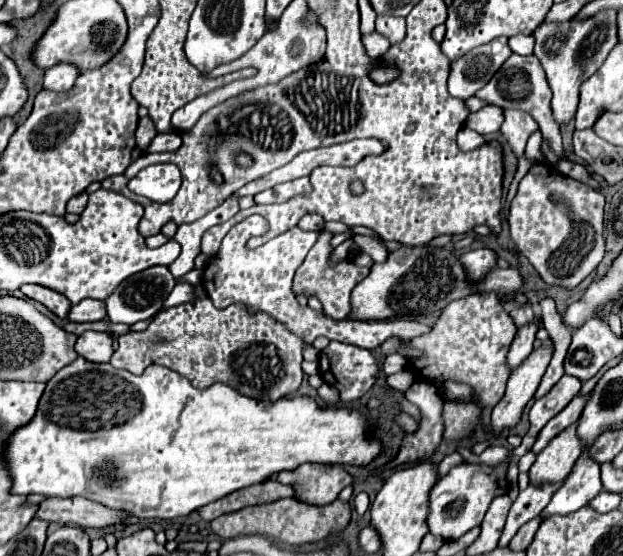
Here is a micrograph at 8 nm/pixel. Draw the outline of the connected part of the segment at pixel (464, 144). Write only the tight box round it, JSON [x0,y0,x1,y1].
[457,128,486,151]

